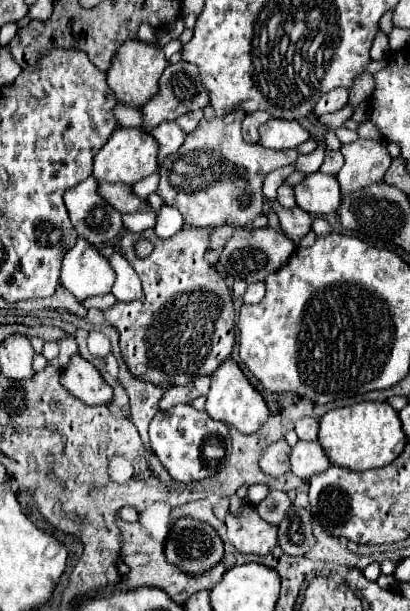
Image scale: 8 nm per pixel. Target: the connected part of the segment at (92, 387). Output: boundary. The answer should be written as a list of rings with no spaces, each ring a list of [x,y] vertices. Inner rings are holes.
[[[80,354],[72,356],[70,364],[62,370],[62,384],[84,404],[110,404],[112,386],[106,384],[102,374]]]

